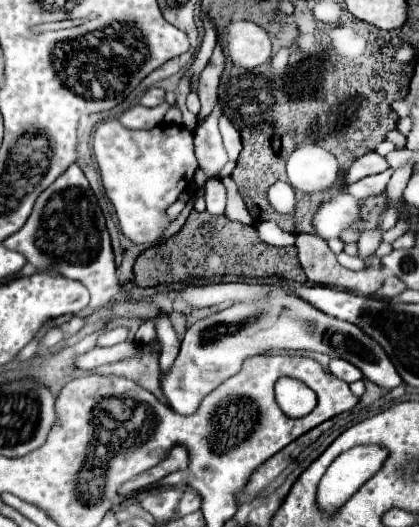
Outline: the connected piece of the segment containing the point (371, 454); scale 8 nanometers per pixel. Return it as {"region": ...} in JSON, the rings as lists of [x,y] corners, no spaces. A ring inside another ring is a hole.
{"region":[[[362,445],[336,457],[318,485],[320,507],[324,511],[336,511],[380,469],[386,455],[388,453],[382,447]]]}

